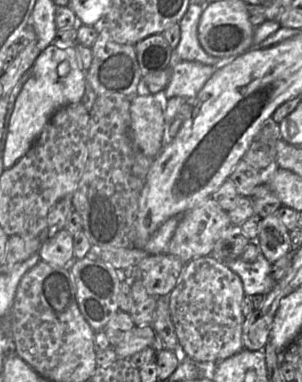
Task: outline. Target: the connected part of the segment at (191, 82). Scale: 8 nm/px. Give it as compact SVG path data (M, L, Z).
M174 59L175 63L169 65L171 78L164 90L165 98L180 96L186 100L195 99L217 68L199 62Z

